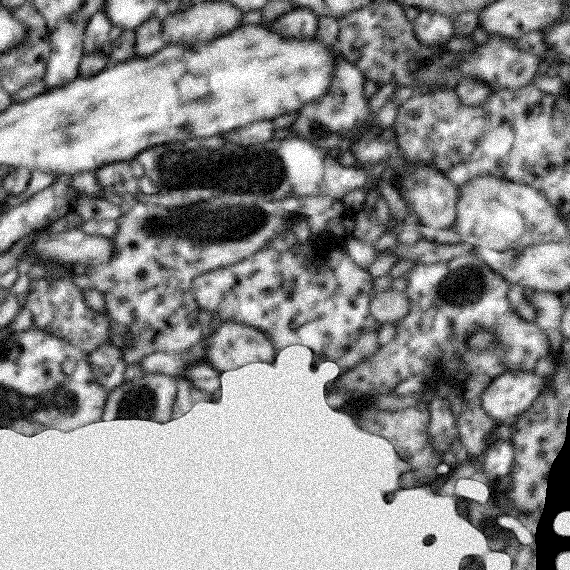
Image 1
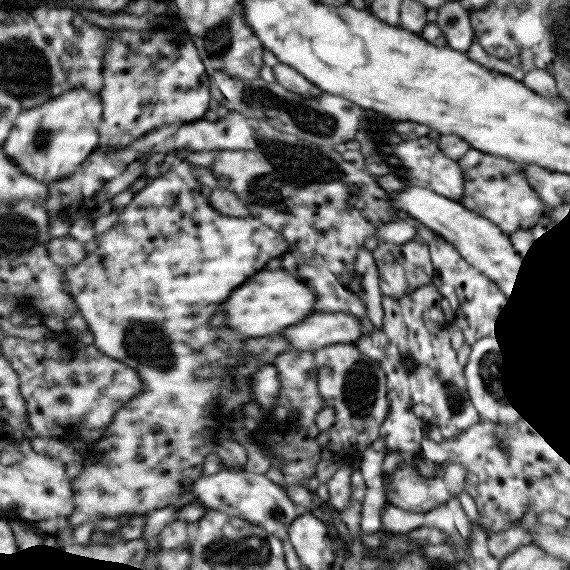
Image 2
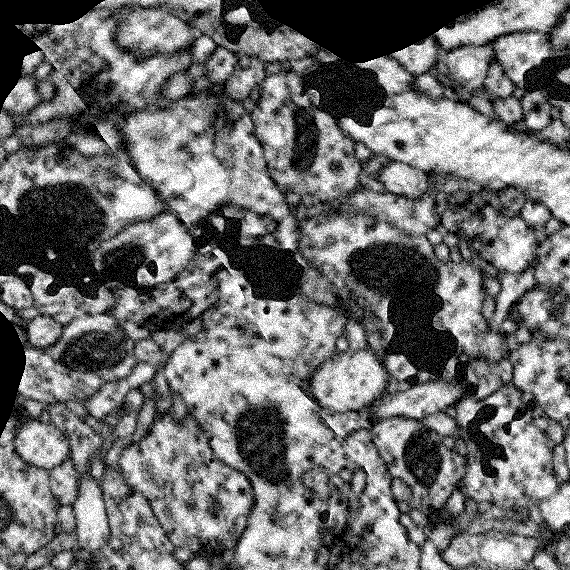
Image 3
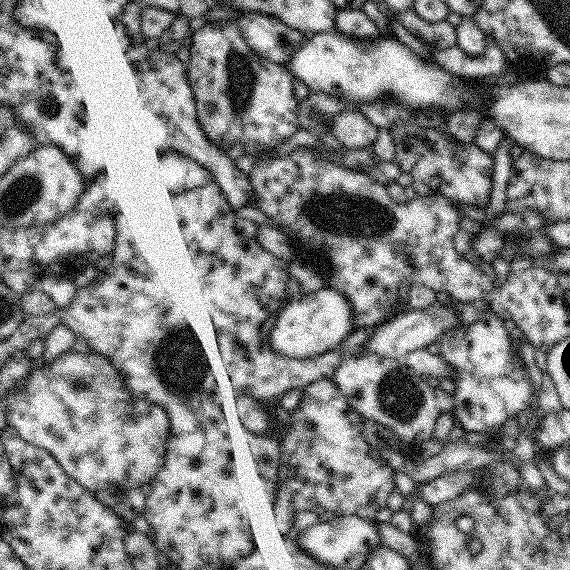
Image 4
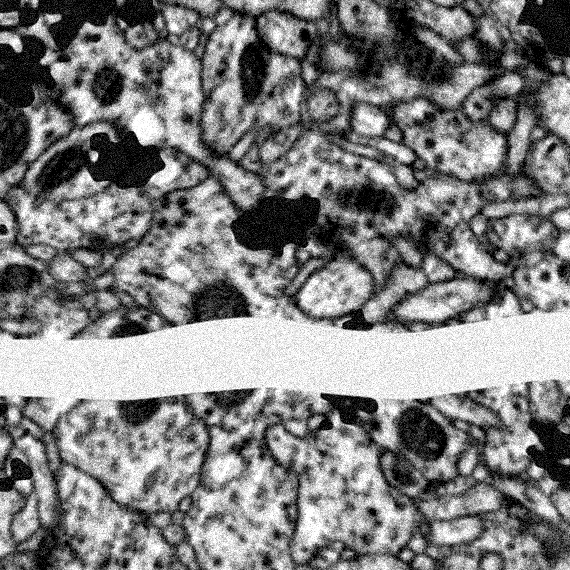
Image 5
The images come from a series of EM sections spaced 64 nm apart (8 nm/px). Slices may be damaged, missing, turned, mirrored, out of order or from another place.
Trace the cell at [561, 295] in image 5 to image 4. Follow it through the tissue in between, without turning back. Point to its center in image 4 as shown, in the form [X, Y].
[549, 308]

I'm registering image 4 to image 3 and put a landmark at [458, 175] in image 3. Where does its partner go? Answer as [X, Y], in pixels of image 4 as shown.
[399, 113]

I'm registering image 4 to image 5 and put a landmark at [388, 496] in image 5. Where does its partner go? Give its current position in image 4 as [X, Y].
[371, 459]

